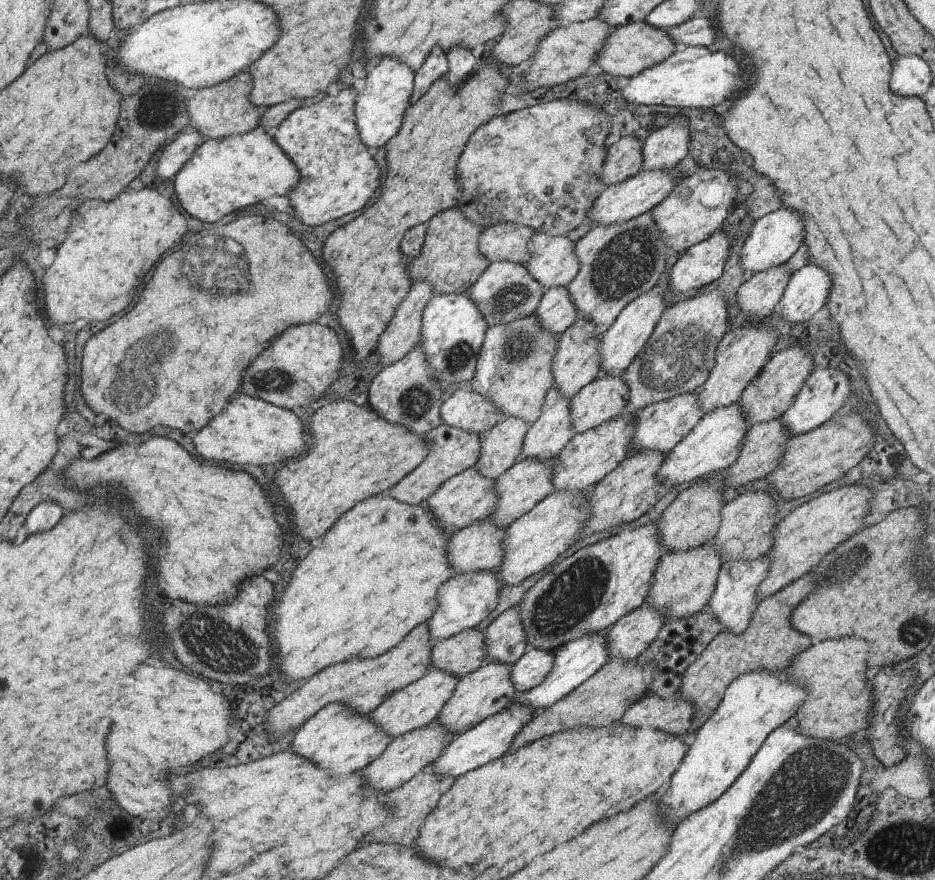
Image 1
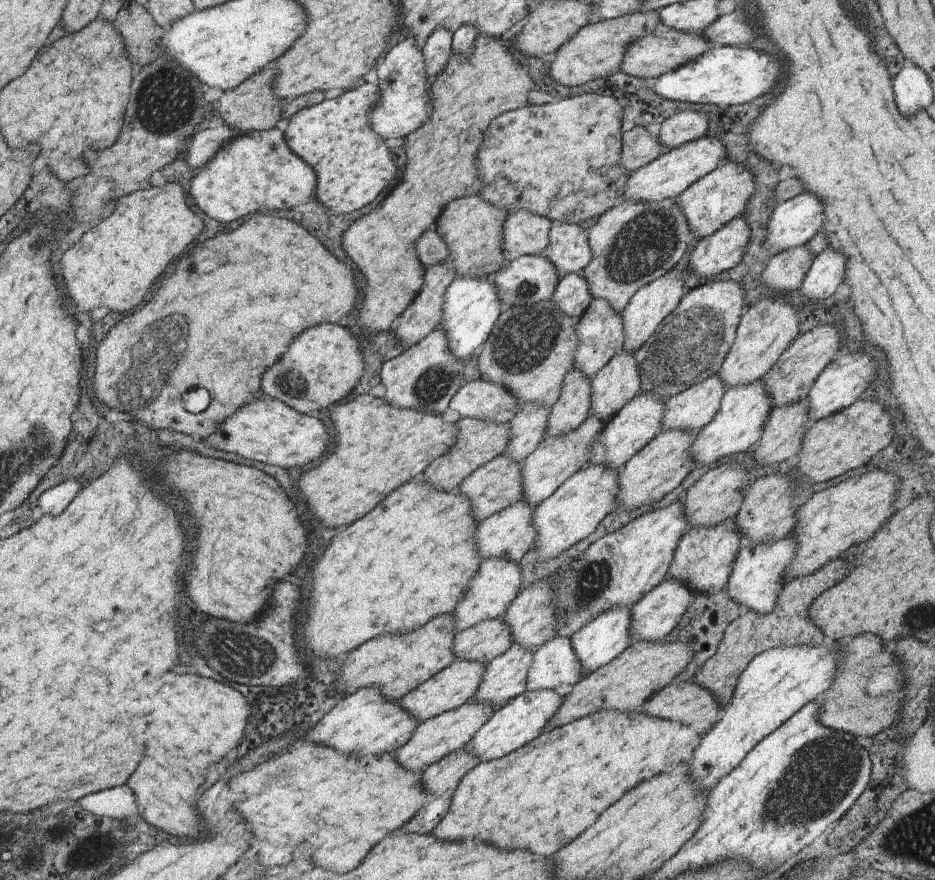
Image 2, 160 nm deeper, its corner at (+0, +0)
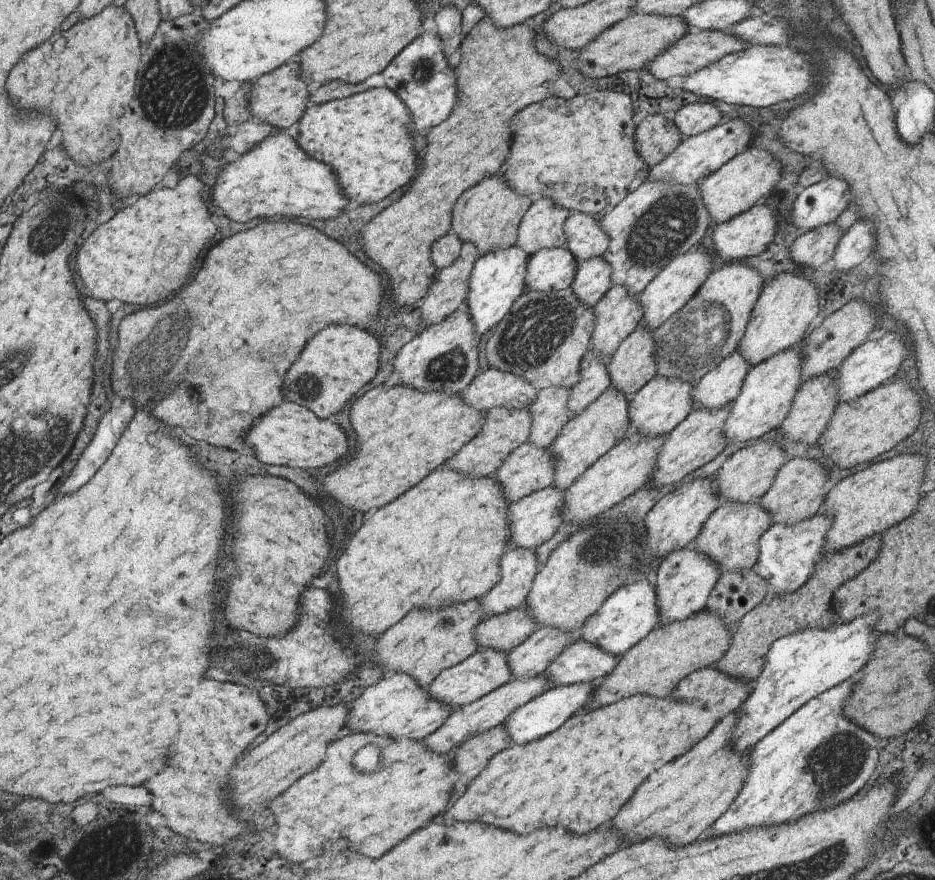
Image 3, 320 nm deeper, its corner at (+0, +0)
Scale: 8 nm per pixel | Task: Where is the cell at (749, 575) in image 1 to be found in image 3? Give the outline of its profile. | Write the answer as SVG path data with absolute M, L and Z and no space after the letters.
M818 512L814 516L803 521L772 524L772 526L760 537L759 556L753 569L768 582L770 594L785 595L794 592L810 580L815 571L815 566L824 559L822 550L832 522L833 518L830 515Z

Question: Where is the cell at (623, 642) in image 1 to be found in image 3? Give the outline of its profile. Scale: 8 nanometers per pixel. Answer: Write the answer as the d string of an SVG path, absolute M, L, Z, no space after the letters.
M690 545L669 552L658 568L655 584L661 624L681 621L702 611L720 577L719 566L708 555L697 551L696 546Z

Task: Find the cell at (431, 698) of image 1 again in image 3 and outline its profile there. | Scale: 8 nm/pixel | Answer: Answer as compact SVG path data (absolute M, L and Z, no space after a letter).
M488 648L478 650L462 663L444 669L430 684L428 692L440 702L447 704L450 708L464 707L498 687L510 683L513 678L511 666L508 664L509 651Z

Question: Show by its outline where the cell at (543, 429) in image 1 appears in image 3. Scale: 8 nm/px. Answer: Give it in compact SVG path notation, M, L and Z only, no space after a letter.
M591 347L584 353L579 366L580 380L570 388L568 406L573 414L580 414L611 386L607 369L610 358Z

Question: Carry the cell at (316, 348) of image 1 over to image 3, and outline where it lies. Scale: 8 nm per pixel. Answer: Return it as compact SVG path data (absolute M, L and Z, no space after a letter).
M354 325L328 326L324 332L318 332L308 342L302 355L292 364L284 379L283 393L286 400L304 405L316 413L316 416L327 419L338 414L358 394L358 390L362 390L371 380L374 380L376 372L378 372L378 364L381 364L381 360L376 358L374 335L370 336L368 332L358 330L358 327Z

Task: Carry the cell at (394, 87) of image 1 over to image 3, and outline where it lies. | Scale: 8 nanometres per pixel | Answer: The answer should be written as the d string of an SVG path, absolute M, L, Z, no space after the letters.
M436 31L424 32L413 40L382 72L385 86L391 88L411 109L414 134L426 135L443 123L459 102L459 79L443 51L443 39Z

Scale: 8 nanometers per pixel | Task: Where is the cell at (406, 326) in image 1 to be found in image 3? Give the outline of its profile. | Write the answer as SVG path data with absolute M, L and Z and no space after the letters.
M466 241L454 264L445 269L437 269L434 283L417 305L421 320L424 320L423 328L442 322L466 303L471 272L480 256L477 246Z

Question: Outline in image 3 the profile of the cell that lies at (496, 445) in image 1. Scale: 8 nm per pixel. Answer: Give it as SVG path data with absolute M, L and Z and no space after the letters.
M555 387L542 389L530 405L533 421L529 440L548 448L561 433L573 413L568 406L570 388Z

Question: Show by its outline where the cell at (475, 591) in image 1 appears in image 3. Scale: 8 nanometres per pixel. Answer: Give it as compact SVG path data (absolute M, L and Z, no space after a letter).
M516 546L508 548L502 558L502 579L480 598L484 618L524 605L539 569L535 549Z

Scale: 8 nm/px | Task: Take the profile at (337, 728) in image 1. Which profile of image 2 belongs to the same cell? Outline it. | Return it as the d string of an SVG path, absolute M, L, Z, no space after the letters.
M376 685L361 688L342 699L311 727L304 741L314 741L351 755L397 752L415 735L420 724L420 720L397 702L390 700Z

